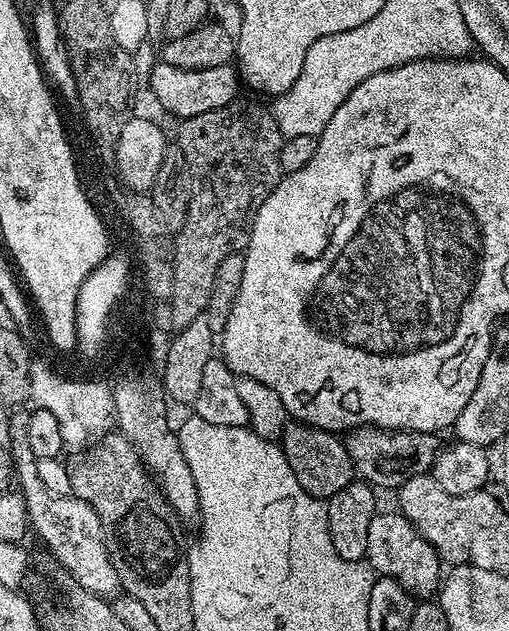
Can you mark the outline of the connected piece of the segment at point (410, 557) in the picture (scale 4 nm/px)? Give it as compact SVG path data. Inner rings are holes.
M400 512L377 513L368 526L368 550L365 561L377 575L392 577L411 595L428 598L440 586L442 560L437 551L416 531L412 523Z

